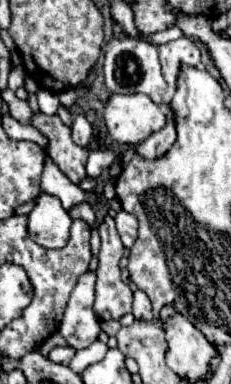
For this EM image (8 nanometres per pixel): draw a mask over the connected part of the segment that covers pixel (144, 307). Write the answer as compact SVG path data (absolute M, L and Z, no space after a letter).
M143 290L133 292L133 316L143 318L143 320L153 320L151 302L149 302L149 296Z

